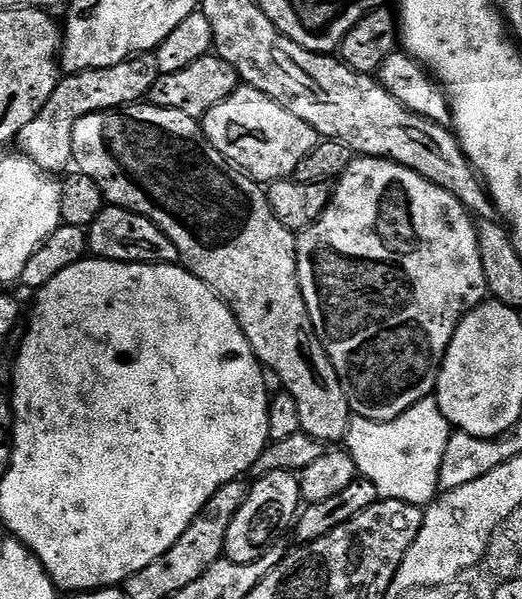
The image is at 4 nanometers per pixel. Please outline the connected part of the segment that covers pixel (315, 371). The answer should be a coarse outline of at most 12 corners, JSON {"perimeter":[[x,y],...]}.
{"perimeter":[[148,104],[83,116],[73,166],[151,220],[344,443],[298,235],[202,123]]}

